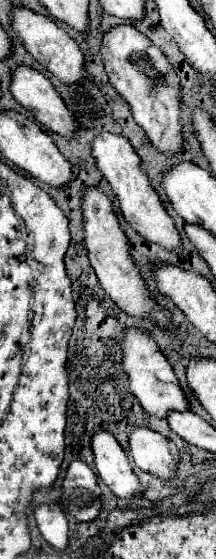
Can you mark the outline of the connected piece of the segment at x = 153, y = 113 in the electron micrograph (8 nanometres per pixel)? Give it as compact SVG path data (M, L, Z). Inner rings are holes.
M121 24L107 32L101 44L101 54L109 82L131 106L135 122L145 130L151 144L167 156L179 154L183 146L181 88L167 56L157 46L153 46L151 40L133 24Z

